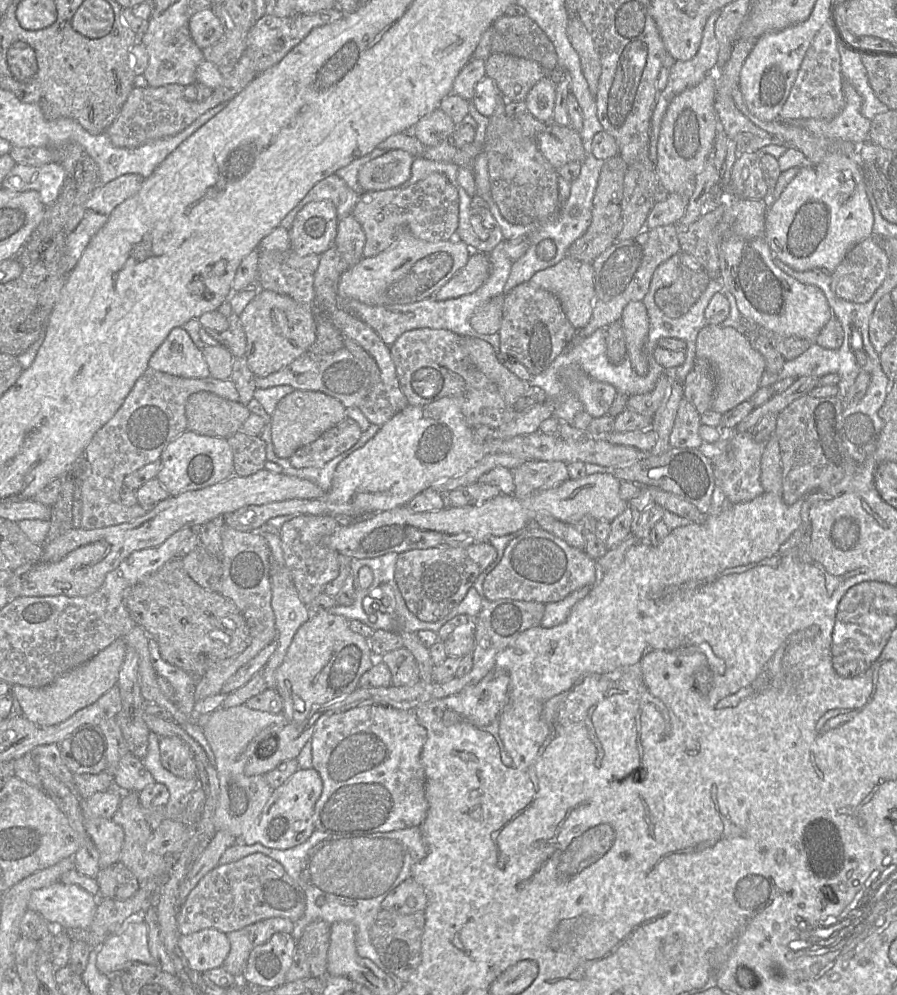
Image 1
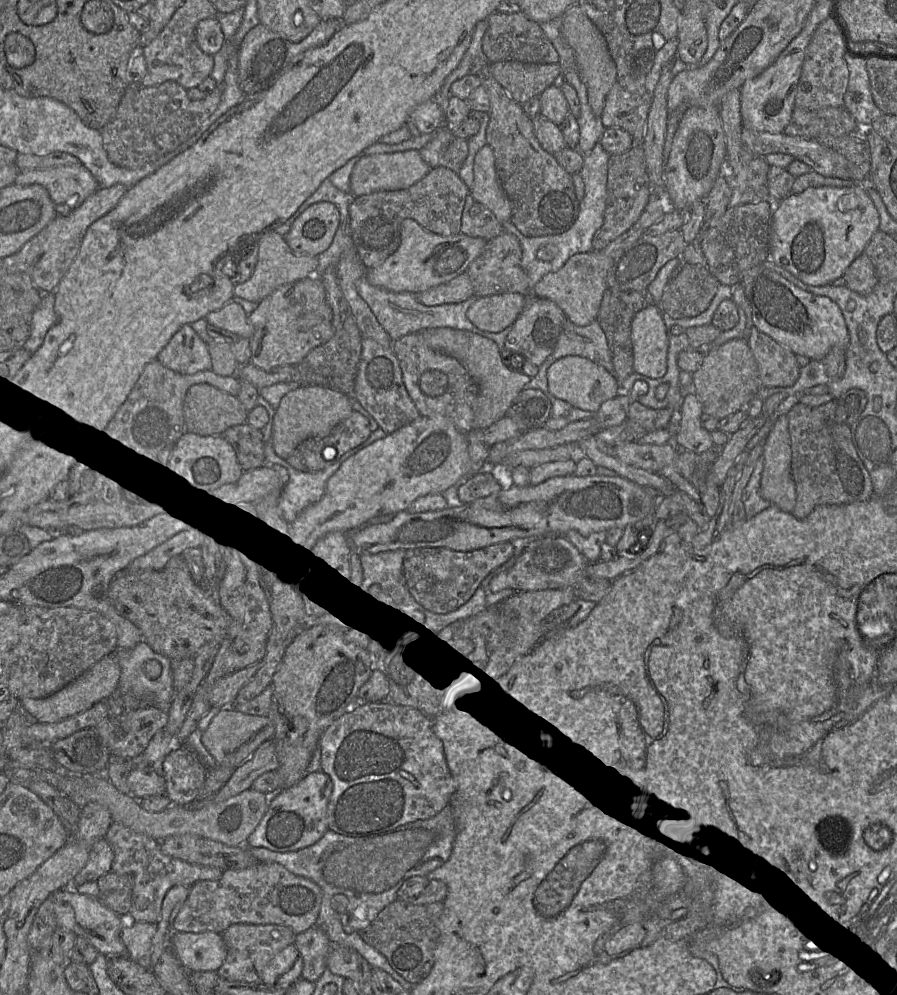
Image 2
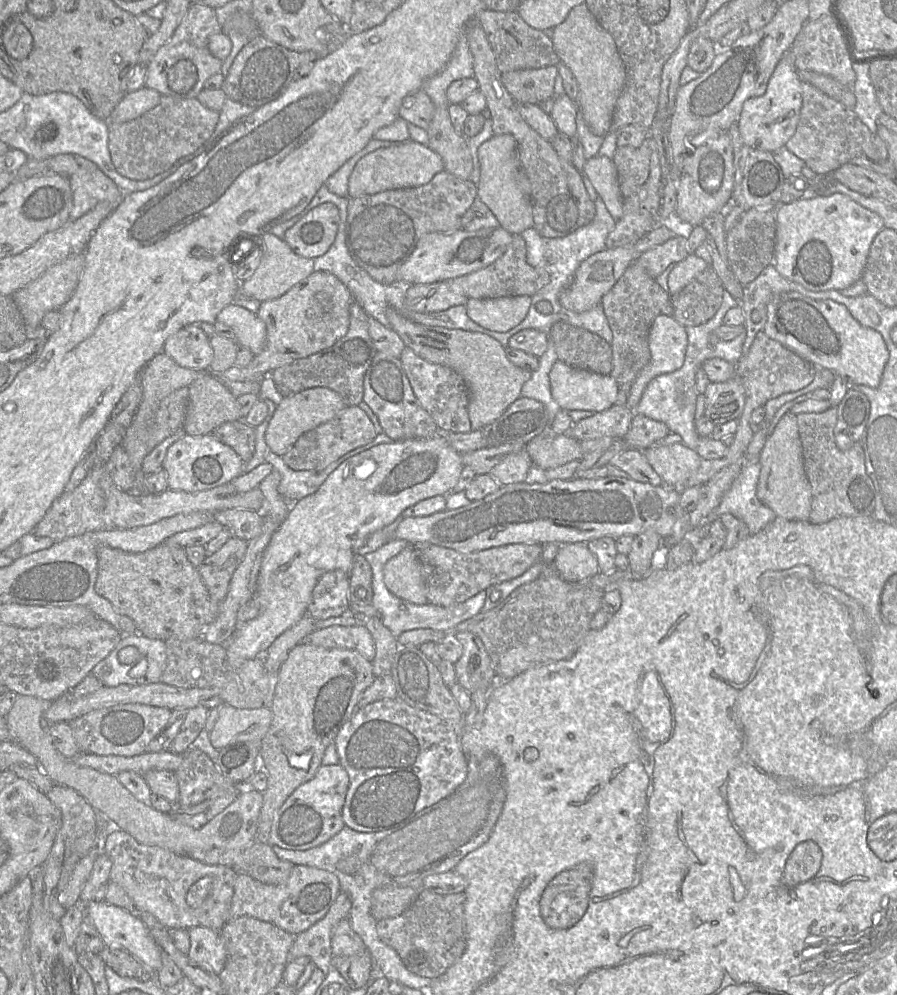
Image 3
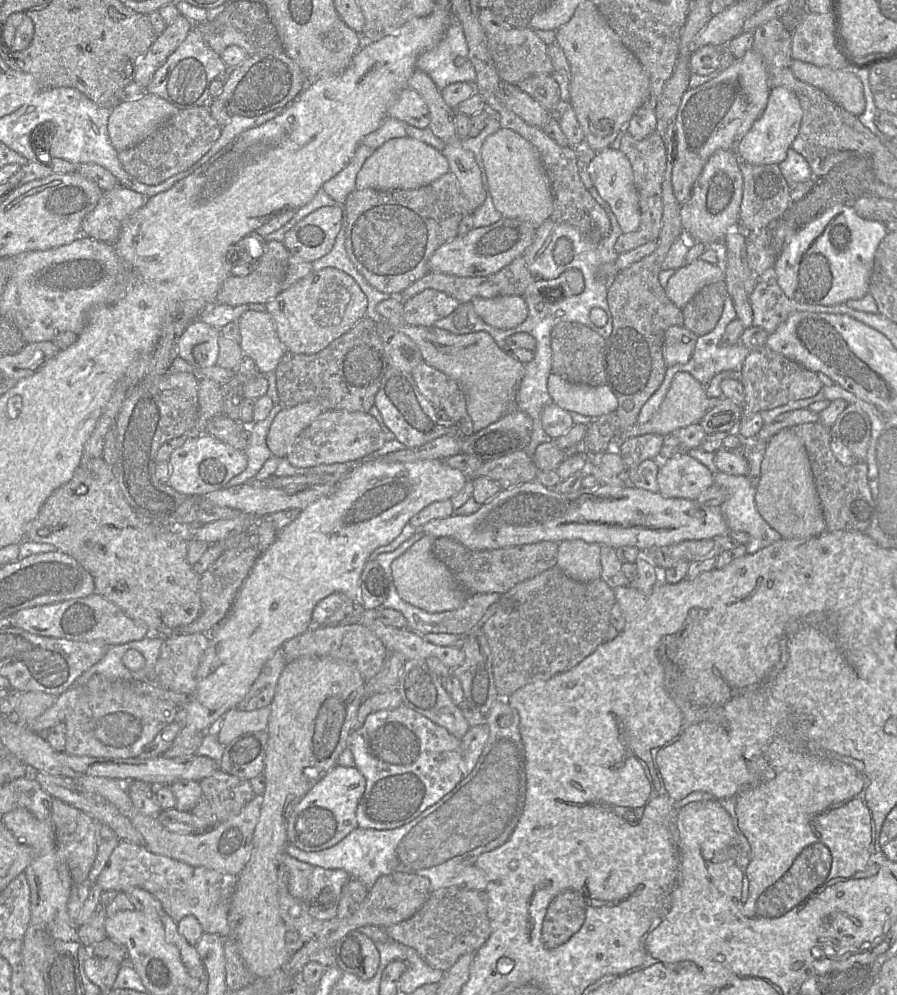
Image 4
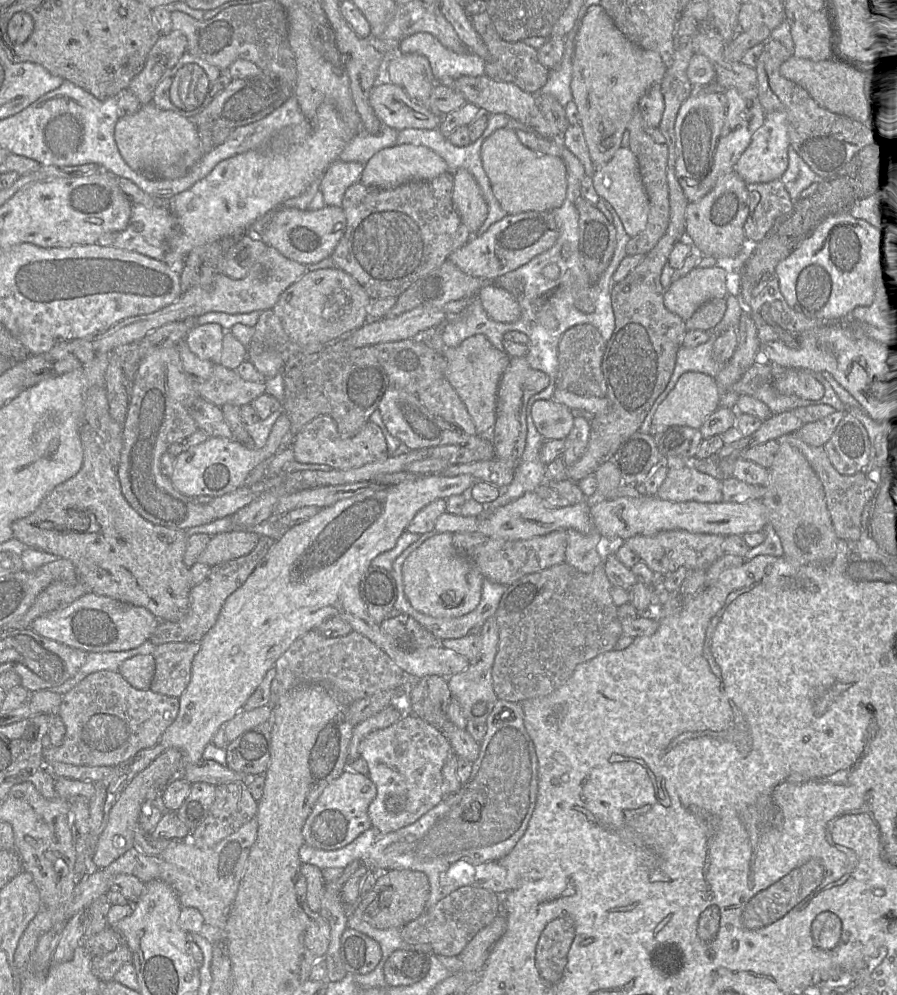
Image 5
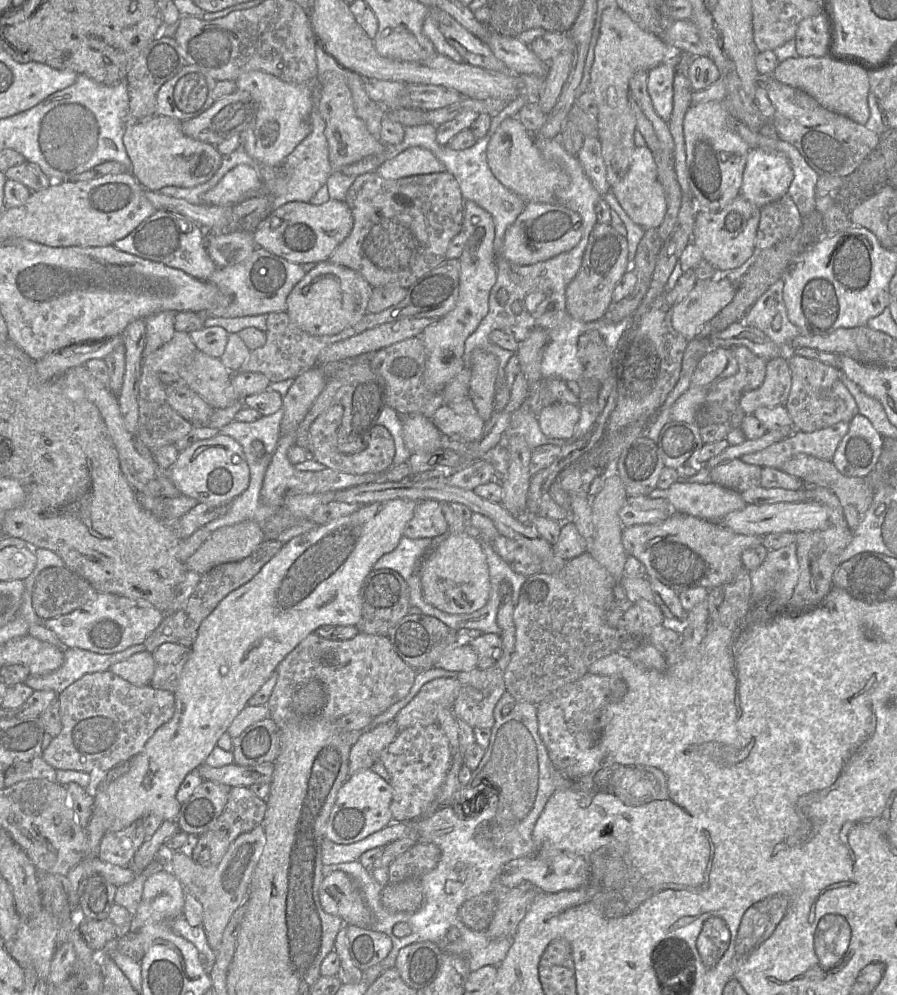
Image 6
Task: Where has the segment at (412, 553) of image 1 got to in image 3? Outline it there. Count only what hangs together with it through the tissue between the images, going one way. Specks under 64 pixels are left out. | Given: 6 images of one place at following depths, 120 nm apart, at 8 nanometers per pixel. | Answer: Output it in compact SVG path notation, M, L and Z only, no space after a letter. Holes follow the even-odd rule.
M428 542L409 544L419 561L432 567L432 573L426 580L427 599L432 605L449 607L460 604L477 593L486 590L492 585L511 580L522 575L535 563L541 561L541 544L508 544L506 546L492 547L473 553L460 553L450 548L437 546Z

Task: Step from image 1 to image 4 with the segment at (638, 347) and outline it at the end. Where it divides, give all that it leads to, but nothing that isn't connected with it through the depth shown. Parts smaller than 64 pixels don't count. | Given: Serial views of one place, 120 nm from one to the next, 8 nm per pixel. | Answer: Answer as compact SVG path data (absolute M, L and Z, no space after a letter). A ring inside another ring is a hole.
M682 326L667 329L663 343L663 358L668 367L687 363L695 349L698 336Z

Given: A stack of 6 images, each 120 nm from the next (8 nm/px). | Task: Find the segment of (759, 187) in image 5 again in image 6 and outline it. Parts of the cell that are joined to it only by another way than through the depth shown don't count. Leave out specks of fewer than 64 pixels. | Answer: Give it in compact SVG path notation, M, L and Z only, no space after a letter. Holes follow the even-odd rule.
M788 194L764 205L760 208L760 221L755 238L756 250L761 252L793 236L801 223L802 216Z

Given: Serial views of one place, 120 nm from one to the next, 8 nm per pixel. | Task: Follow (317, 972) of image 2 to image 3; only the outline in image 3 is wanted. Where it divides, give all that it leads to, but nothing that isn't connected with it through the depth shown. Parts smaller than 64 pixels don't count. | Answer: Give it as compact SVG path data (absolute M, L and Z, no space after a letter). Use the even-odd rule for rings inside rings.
M340 892L328 913L295 937L287 963L299 957L309 957L316 968L327 975L333 959L331 946L333 931L342 919L348 917L351 906L349 895Z

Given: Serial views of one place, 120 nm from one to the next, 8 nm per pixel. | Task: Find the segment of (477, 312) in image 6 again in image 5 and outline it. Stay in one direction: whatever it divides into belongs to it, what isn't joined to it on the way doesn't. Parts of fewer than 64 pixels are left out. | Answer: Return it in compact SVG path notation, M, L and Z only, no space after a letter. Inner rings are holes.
M464 168L453 173L452 199L463 223L471 233L478 233L488 215L488 206L474 177Z

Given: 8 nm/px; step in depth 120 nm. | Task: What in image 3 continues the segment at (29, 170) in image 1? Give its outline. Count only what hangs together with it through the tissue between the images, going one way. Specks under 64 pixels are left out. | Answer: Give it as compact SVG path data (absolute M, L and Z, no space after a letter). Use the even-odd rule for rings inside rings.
M99 168L93 171L79 171L68 177L73 195L69 220L77 220L99 202L120 203L122 192Z

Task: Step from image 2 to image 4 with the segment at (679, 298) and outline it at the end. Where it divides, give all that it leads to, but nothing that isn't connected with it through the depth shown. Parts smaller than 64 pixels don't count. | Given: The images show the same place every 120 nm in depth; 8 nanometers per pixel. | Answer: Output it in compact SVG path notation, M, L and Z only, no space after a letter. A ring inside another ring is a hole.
M725 280L704 286L682 309L684 326L697 336L711 332L722 315L727 296Z

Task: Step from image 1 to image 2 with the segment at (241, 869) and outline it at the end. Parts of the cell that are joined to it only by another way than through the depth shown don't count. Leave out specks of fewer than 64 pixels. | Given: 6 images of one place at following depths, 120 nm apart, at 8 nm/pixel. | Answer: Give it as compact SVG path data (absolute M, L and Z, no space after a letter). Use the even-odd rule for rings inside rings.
M258 862L242 870L226 870L218 880L202 880L190 887L189 894L174 918L172 931L199 933L211 931L222 933L232 924L282 925L298 935L315 926L320 913L323 893L313 881L289 872L278 863Z

